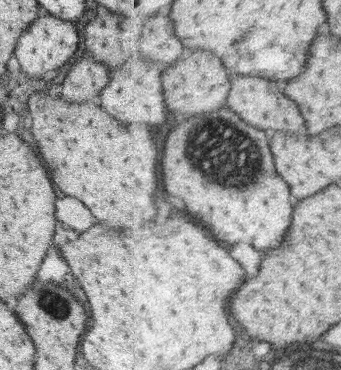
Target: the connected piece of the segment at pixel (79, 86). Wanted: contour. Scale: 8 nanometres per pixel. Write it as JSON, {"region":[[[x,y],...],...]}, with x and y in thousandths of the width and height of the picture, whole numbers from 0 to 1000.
{"region":[[[258,149],[229,159],[194,203],[182,232],[182,259],[205,276],[258,276],[282,265],[317,227],[323,205],[311,178],[258,162]]]}

